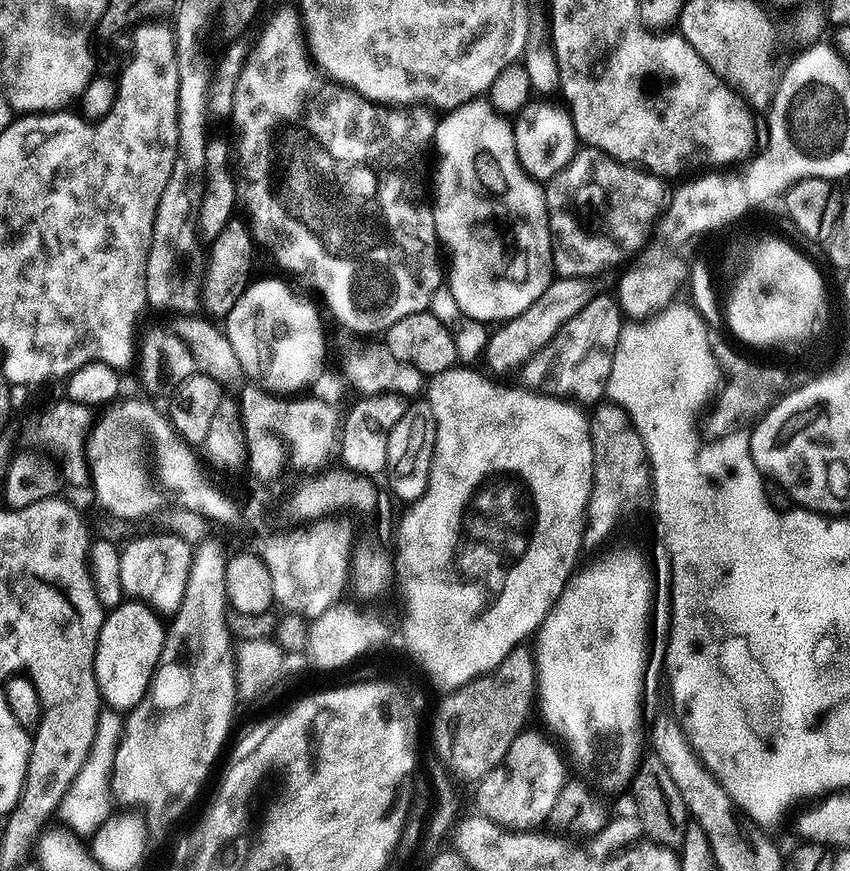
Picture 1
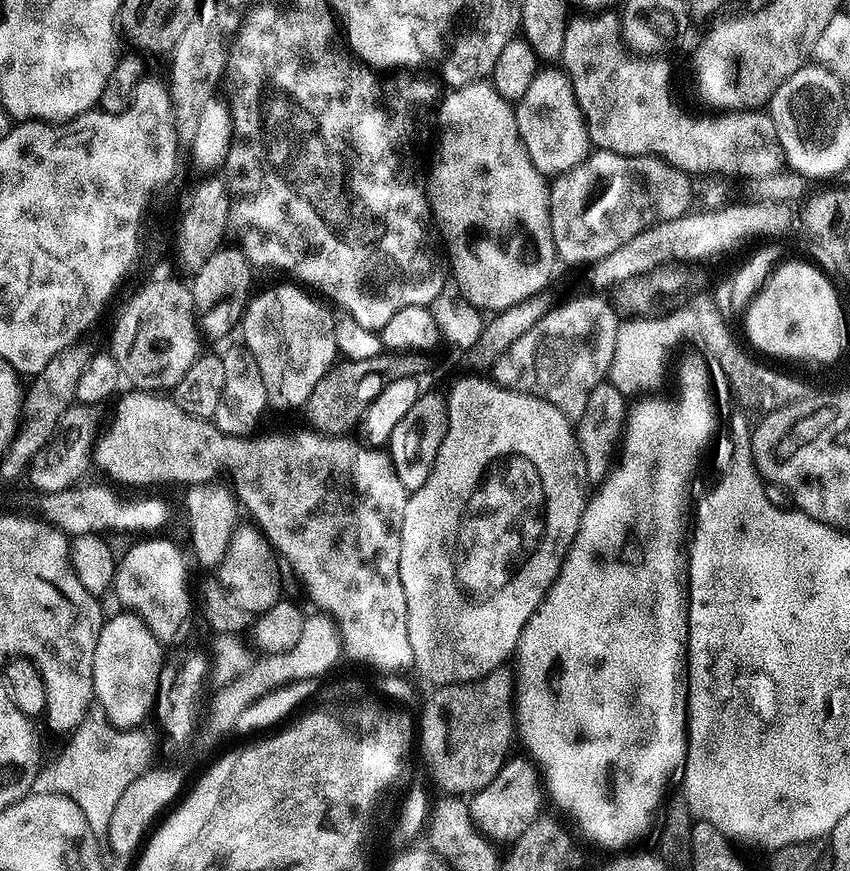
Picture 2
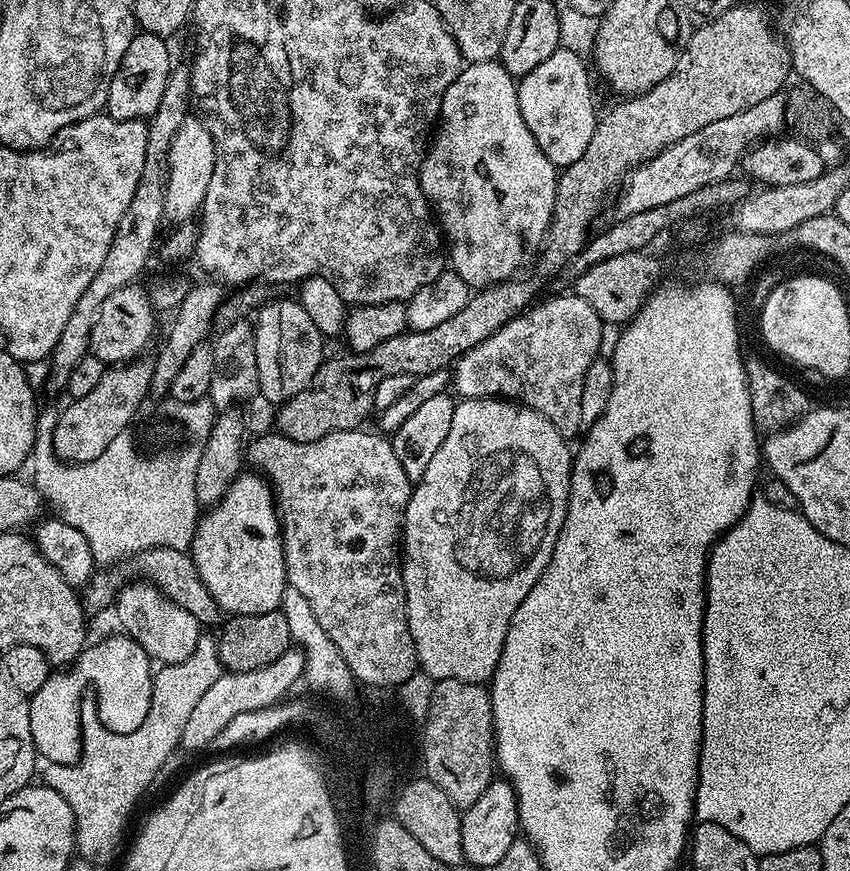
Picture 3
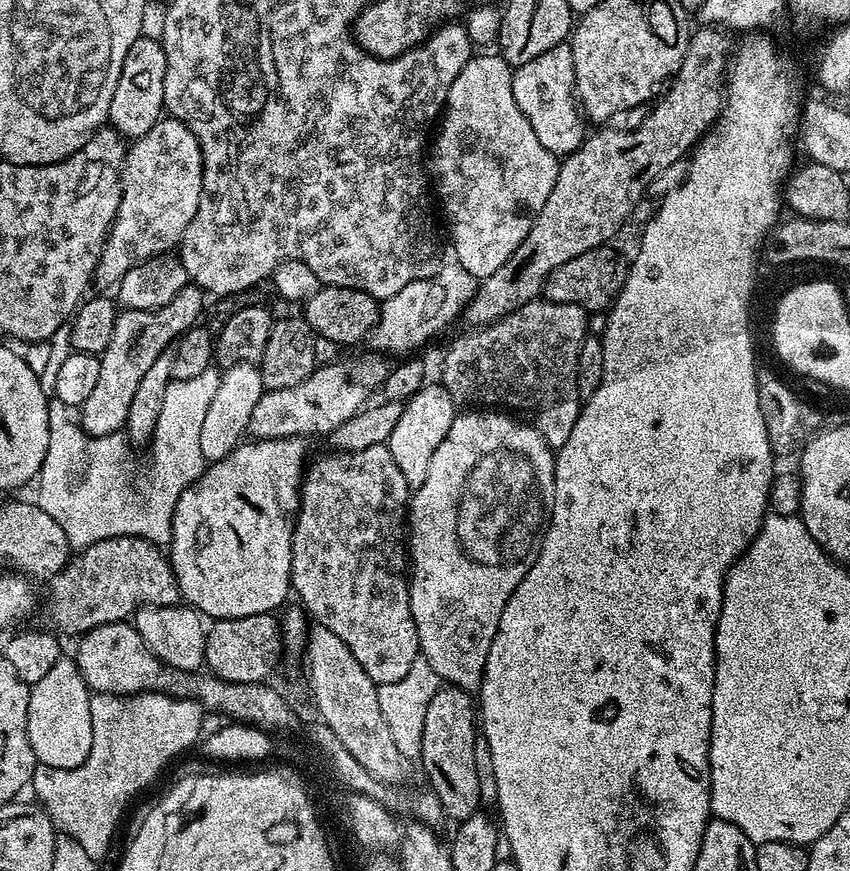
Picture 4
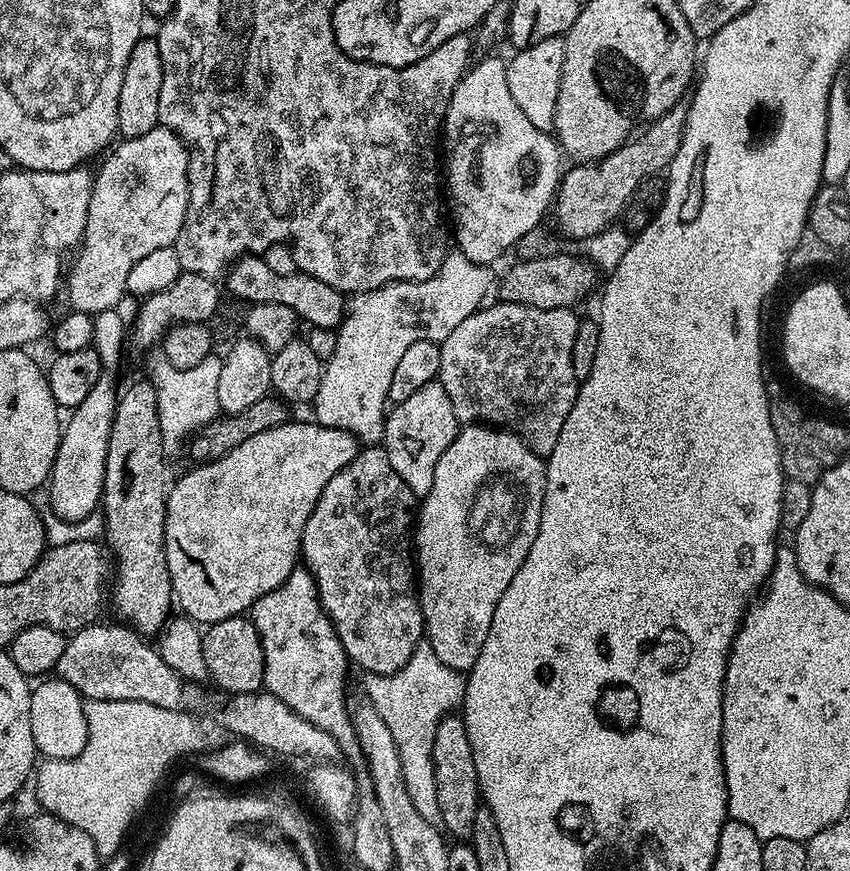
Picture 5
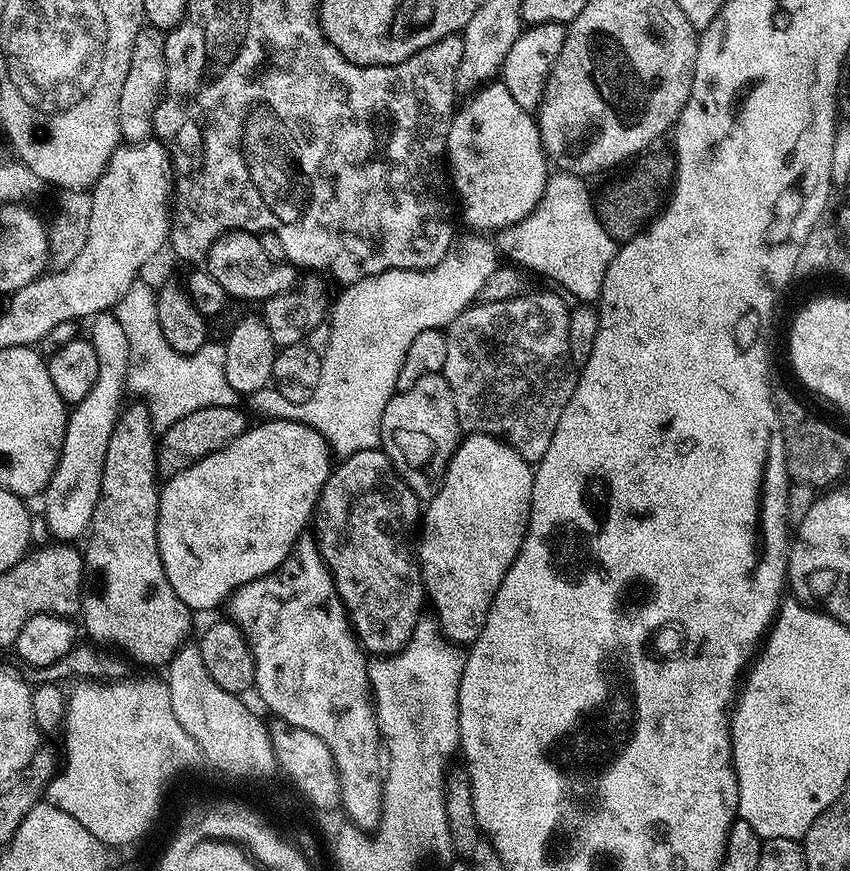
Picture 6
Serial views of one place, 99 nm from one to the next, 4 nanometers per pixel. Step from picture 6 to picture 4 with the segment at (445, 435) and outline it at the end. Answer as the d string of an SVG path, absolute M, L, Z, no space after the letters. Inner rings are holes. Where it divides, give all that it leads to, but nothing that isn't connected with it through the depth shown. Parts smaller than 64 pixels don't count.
M440 382L425 383L424 387L406 402L402 418L398 420L398 426L394 426L394 434L390 434L387 445L394 462L398 462L398 470L402 470L409 489L418 489L422 486L422 482L426 482L430 458L434 458L434 450L438 450L442 438L446 438L450 422L454 422L457 415L458 405Z

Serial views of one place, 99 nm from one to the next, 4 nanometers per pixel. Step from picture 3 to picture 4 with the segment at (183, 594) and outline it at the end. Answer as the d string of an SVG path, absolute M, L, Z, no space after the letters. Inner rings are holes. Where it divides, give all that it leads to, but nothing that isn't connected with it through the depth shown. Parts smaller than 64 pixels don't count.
M120 536L94 542L90 547L77 551L65 568L54 574L47 584L48 616L53 624L51 627L57 633L65 632L68 636L74 636L73 638L80 638L85 632L106 626L107 623L127 621L135 617L140 608L174 608L182 600L172 561L165 549L159 544L151 544L141 536Z

